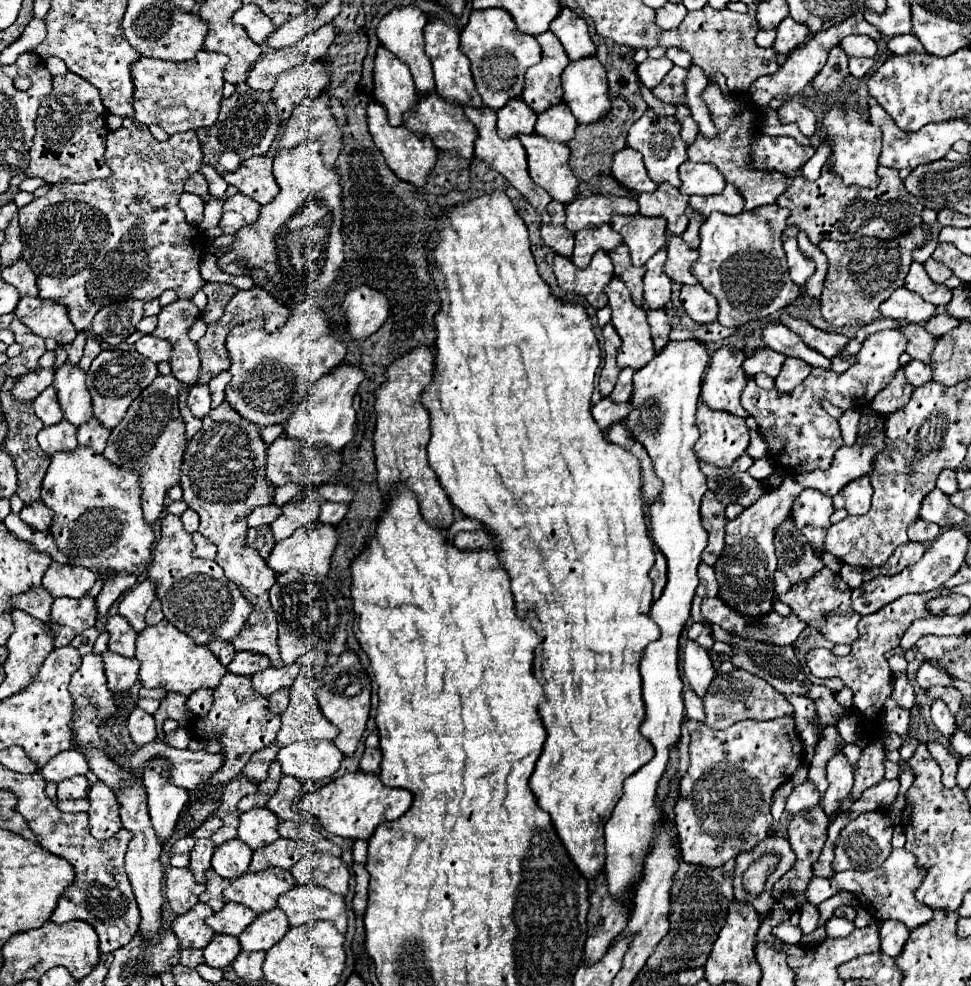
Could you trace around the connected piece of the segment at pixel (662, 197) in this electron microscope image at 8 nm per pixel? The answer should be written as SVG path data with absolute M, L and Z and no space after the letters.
M661 182L655 192L645 192L645 216L665 216L667 230L681 236L687 228L685 208L689 198L667 182Z

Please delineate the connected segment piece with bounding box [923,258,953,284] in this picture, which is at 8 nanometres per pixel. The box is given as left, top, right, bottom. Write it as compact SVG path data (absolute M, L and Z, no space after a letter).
M929 258L923 266L925 266L925 272L931 276L931 280L933 280L933 282L937 282L937 284L943 284L943 282L945 282L945 278L949 278L949 276L953 274L945 264L935 262L933 258Z

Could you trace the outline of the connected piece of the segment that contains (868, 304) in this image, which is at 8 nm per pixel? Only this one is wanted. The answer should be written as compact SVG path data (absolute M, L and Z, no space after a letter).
M915 228L907 236L895 240L877 240L877 238L859 238L849 242L823 240L819 244L821 252L829 260L825 288L821 294L821 314L833 326L865 326L881 316L879 304L885 302L897 288L903 286L903 280L911 266L911 252L921 248L925 232Z

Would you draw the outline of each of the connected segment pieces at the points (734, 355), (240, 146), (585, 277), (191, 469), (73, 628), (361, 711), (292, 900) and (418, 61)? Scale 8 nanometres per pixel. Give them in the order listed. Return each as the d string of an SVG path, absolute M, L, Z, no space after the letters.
M723 346L713 354L701 388L701 396L711 410L725 410L747 418L747 410L739 402L743 384L747 380L747 376L739 372L743 356L745 354L741 350L729 346Z
M247 90L245 94L235 92L231 98L223 98L217 122L211 128L197 130L203 150L203 162L211 164L219 174L223 174L225 170L235 170L241 166L243 160L267 154L271 142L275 140L279 124L281 120L275 112L275 104L271 104L269 92L253 90Z
M595 252L585 270L577 268L567 256L557 254L553 260L553 272L563 290L585 296L595 310L607 304L607 294L603 288L613 278L613 262L607 252Z
M223 402L203 418L203 428L187 444L179 484L183 488L183 500L201 518L199 532L217 546L215 562L219 562L225 576L233 580L241 594L255 606L243 632L231 640L233 648L263 654L271 660L271 668L279 668L283 662L279 660L277 650L277 618L269 604L269 590L275 584L275 574L257 552L245 550L247 516L253 508L271 504L275 492L273 484L265 480L265 448L259 428L243 420L227 402Z
M83 596L79 600L73 600L73 598L55 598L53 600L47 630L51 630L55 634L55 648L67 646L77 634L81 634L83 630L91 628L93 624L95 624L95 600L93 598Z
M347 650L345 656L327 656L325 684L317 690L317 700L319 700L323 716L339 728L339 736L333 740L333 744L345 756L351 756L357 748L357 742L361 740L361 736L365 732L365 724L369 718L369 708L371 708L369 676L365 674L359 658L351 650Z
M295 886L277 898L277 906L287 914L289 926L301 926L311 920L333 922L339 934L347 932L345 902L341 896L319 886Z
M405 6L405 8L395 8L389 14L385 14L375 30L379 42L409 66L413 80L415 80L415 86L417 86L417 92L431 92L435 88L431 62L429 62L427 54L423 52L423 46L425 46L423 44L423 28L425 28L425 24L427 24L427 14L423 10L419 10L417 6Z

